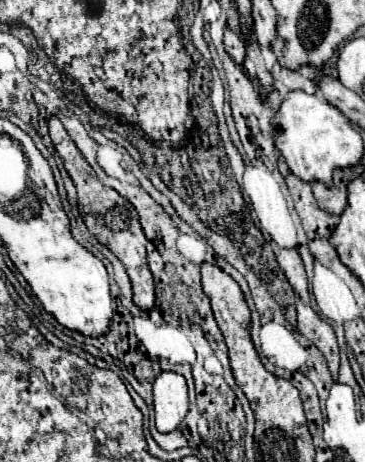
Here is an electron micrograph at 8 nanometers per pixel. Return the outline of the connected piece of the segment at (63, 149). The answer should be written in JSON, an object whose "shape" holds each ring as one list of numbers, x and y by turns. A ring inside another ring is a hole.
{"shape":[[59,117,49,119,49,135,51,135,51,141,53,141,57,153,61,155,61,159,65,163,65,169,69,171,69,175,77,187,79,211,81,211,81,217,83,217,87,229,97,237,99,243,107,245,119,257,119,261,125,265,125,269,131,277,131,283,133,283,133,303,147,311,153,309,155,307,155,283,153,283,153,275,147,265,147,253,145,253,147,237,141,229,135,207,127,199,123,199,115,189,111,189,99,181,97,173,85,161,85,157,77,149,77,145,71,141,71,137,69,137,67,129,63,127,63,123,59,121]]}

